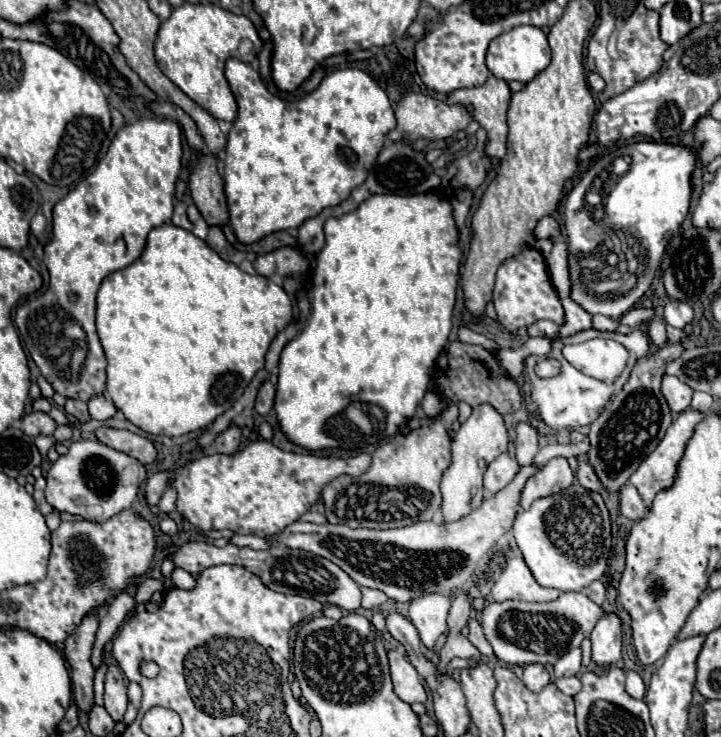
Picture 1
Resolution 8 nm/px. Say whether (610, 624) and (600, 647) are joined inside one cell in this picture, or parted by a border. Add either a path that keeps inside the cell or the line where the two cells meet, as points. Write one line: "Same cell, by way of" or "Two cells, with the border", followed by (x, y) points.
Same cell, by way of (606, 636)

